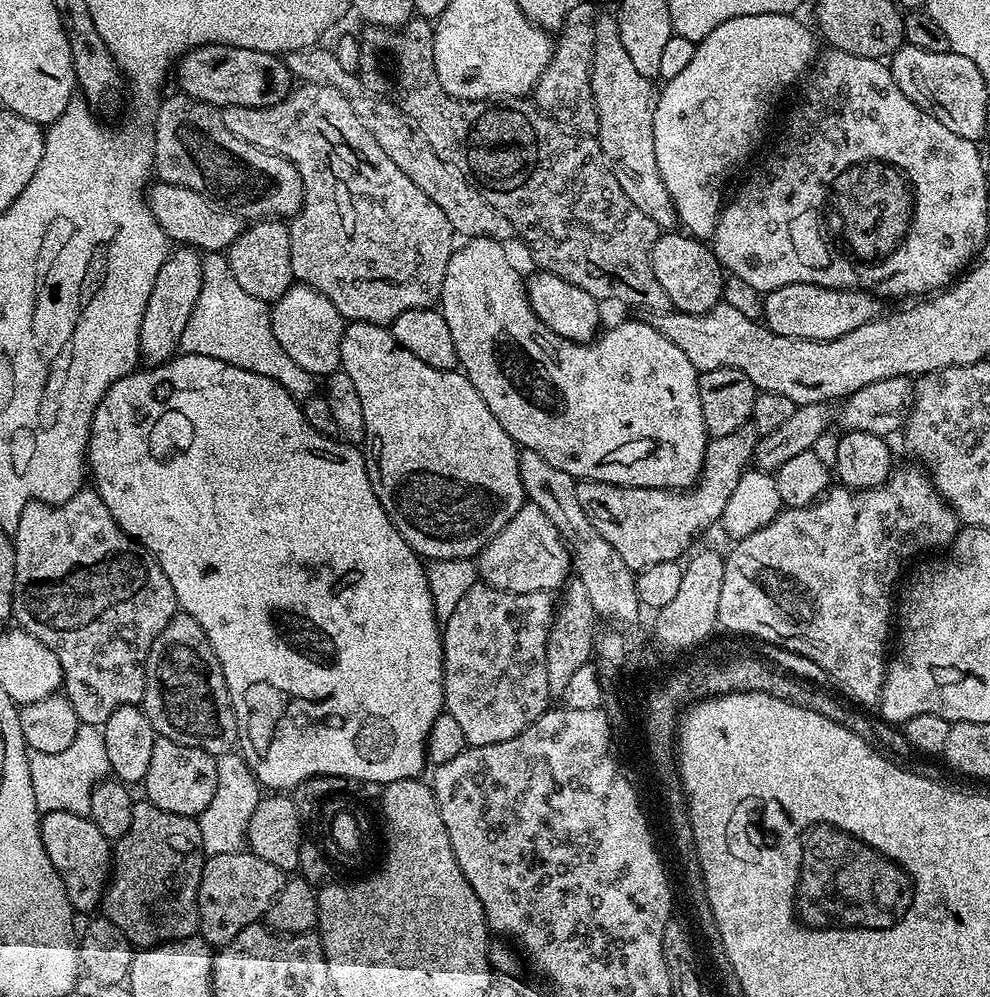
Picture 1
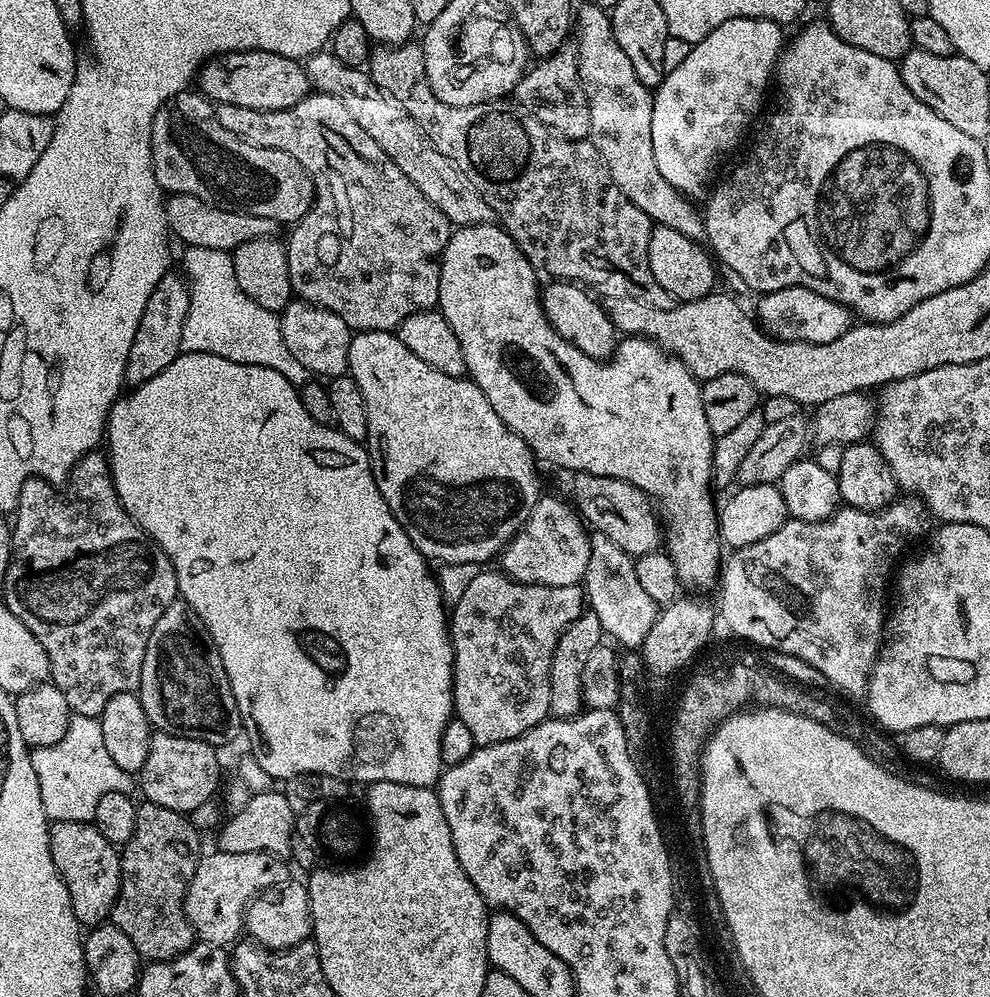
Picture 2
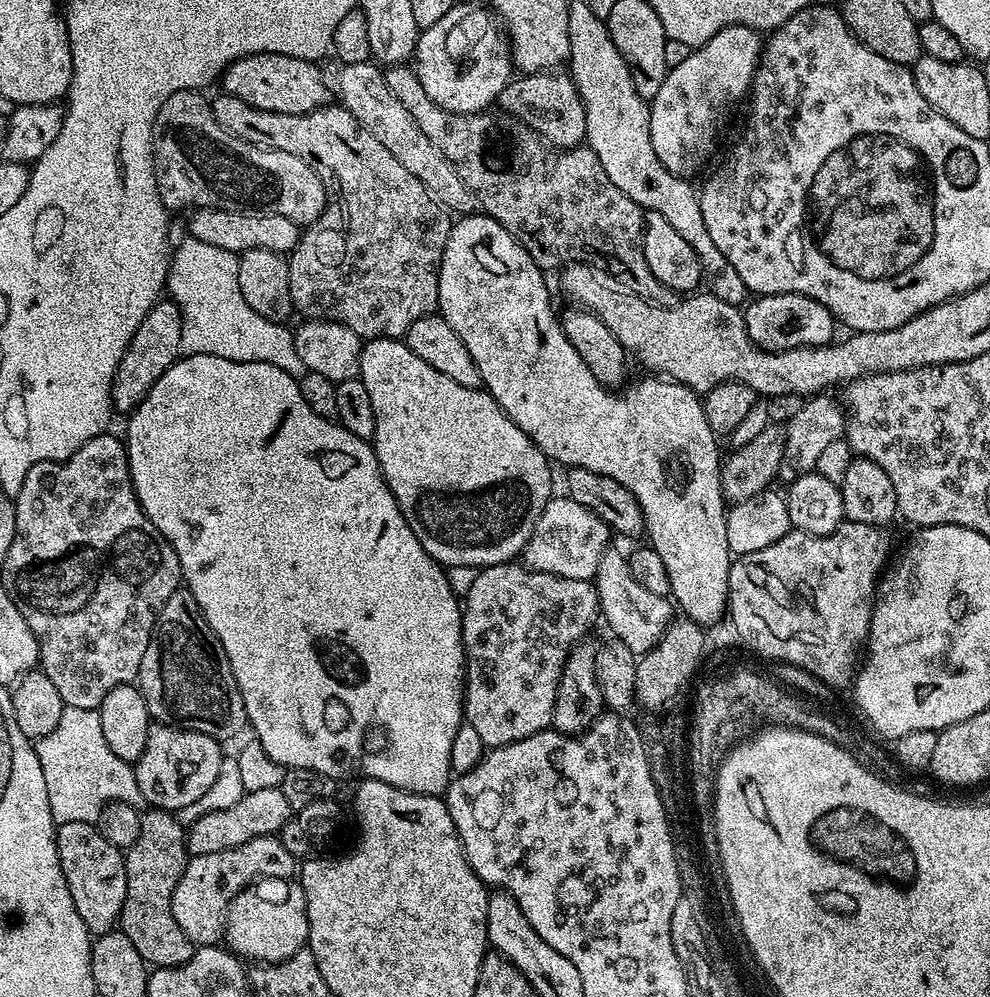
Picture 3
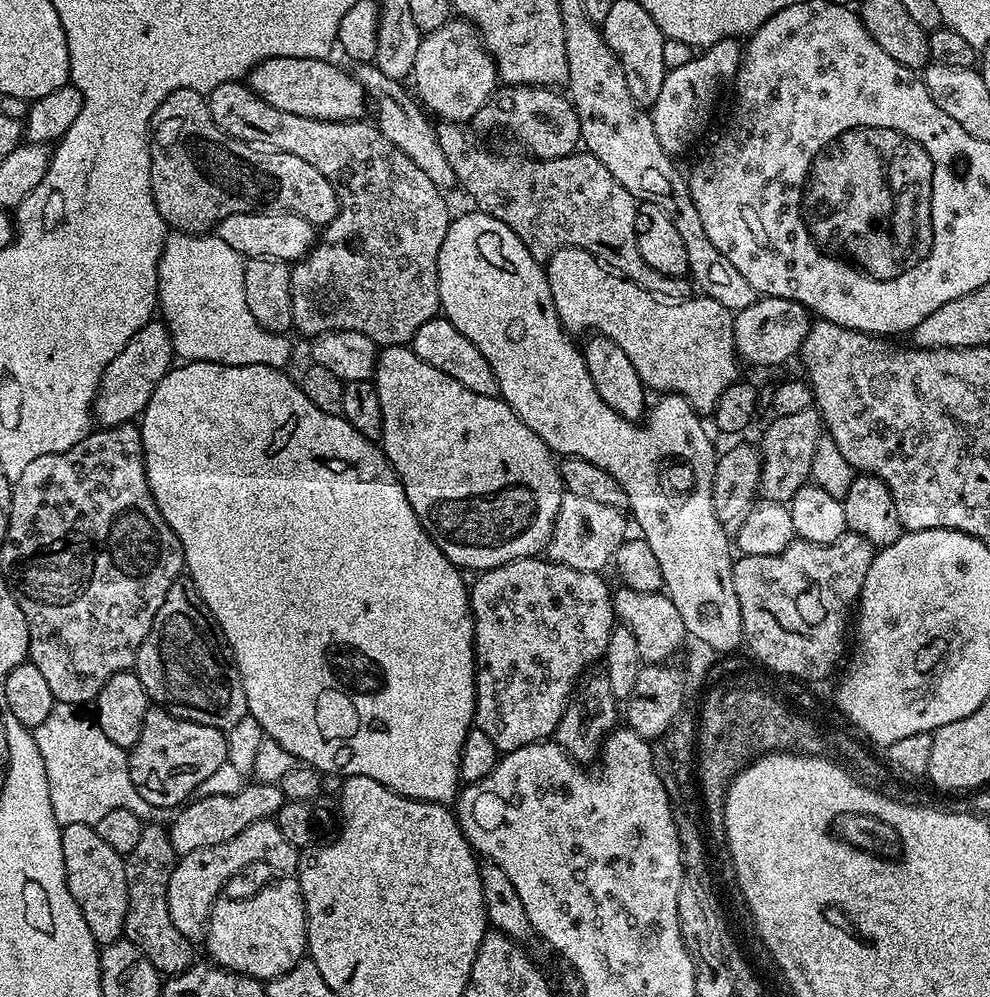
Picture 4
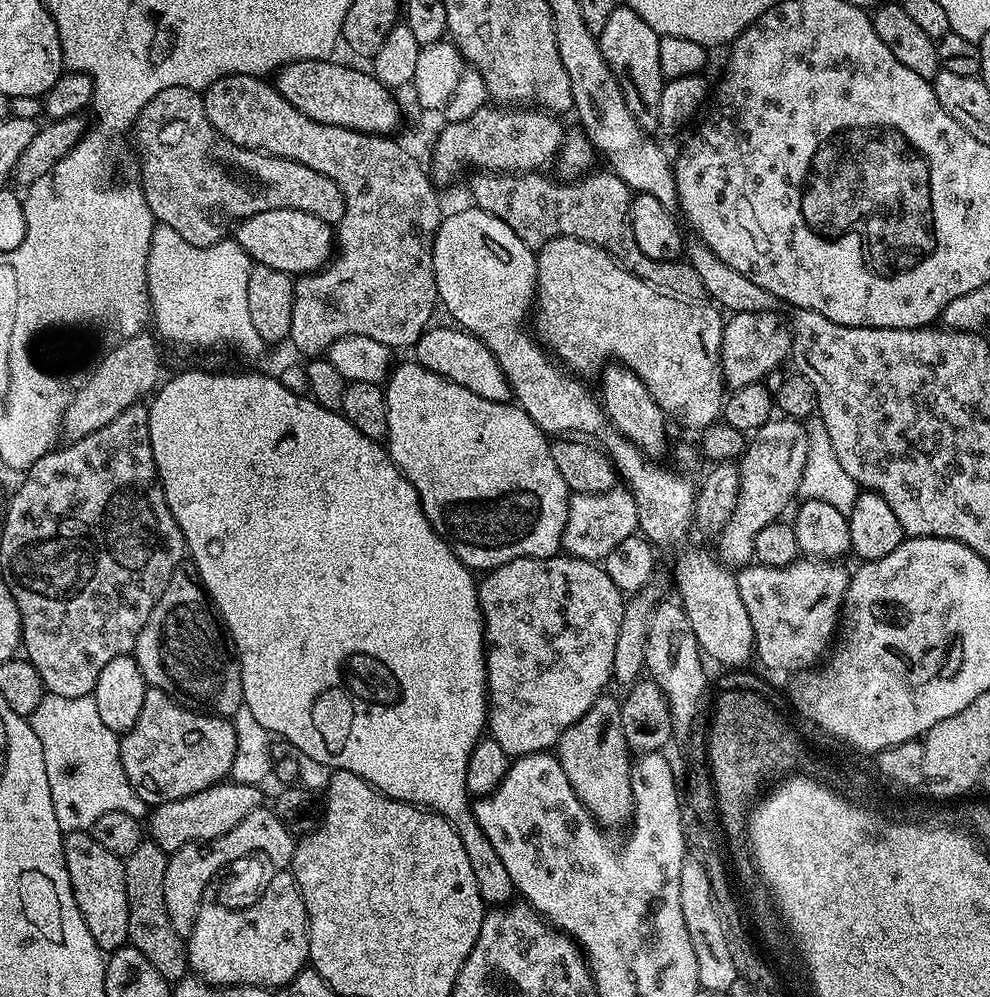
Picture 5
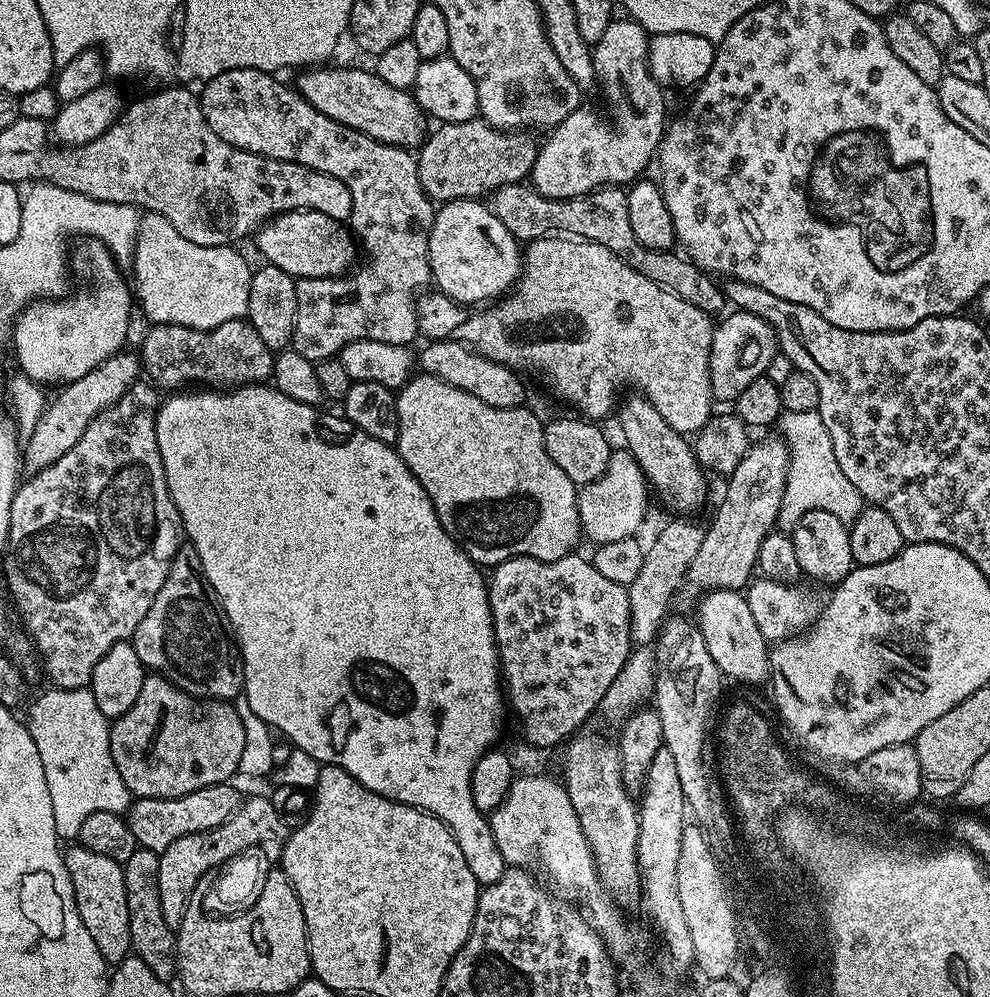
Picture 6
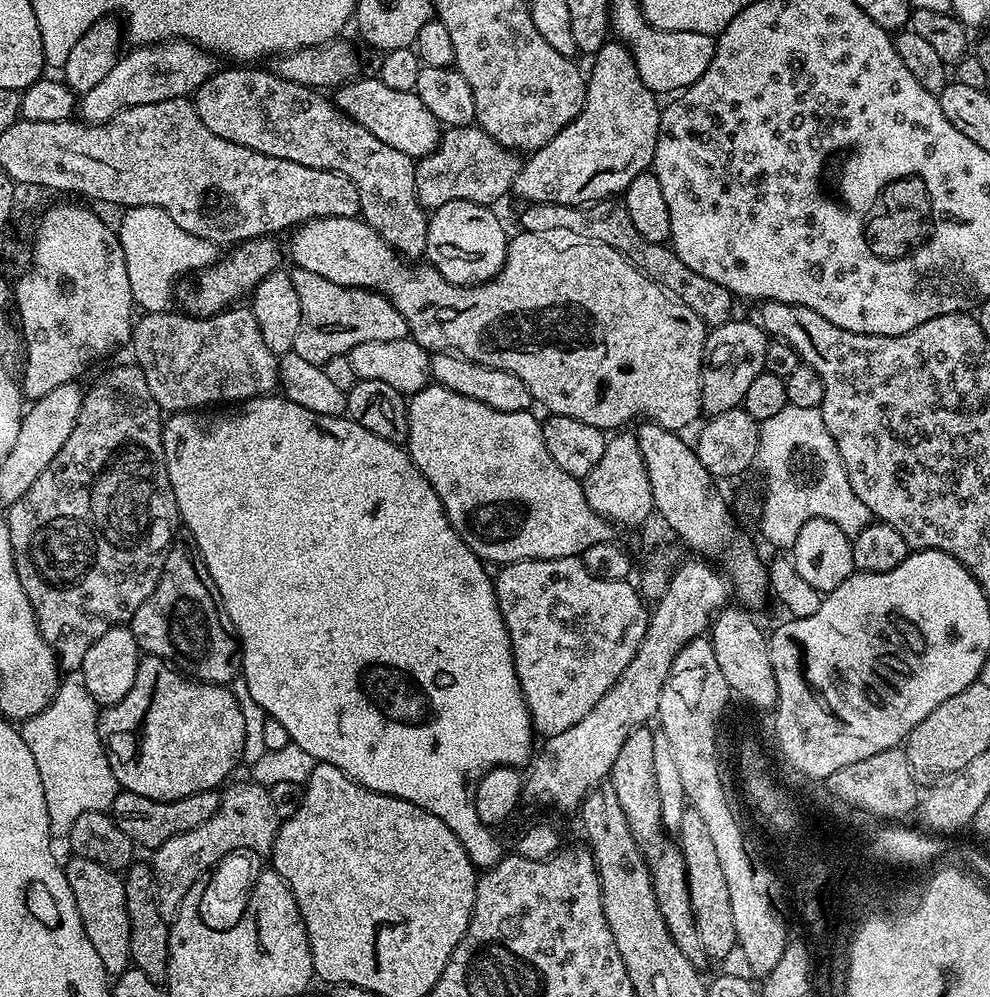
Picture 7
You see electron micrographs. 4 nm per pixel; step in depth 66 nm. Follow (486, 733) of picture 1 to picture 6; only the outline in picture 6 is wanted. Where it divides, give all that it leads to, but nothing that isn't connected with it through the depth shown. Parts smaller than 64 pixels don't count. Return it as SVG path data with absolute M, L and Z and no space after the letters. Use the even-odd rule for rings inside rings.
M569 554L558 558L554 562L542 562L529 556L515 556L509 560L503 560L501 564L495 565L487 577L488 601L492 611L492 625L496 635L496 652L500 655L500 670L502 673L502 687L506 693L507 703L510 705L510 712L516 715L520 723L520 732L528 744L536 748L552 748L555 744L563 745L581 727L580 723L588 715L595 713L600 700L610 684L617 678L618 672L626 663L630 651L633 649L632 627L630 626L630 598L625 585L618 582L610 582L610 578L602 578L598 570L594 570L591 559L584 560L577 554Z

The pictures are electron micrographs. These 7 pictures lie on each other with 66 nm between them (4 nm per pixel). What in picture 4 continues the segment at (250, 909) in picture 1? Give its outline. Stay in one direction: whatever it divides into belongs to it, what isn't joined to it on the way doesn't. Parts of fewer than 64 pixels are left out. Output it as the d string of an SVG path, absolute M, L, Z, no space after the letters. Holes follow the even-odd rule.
M272 818L259 820L246 826L246 830L242 830L242 834L234 834L234 838L230 838L230 842L218 842L218 846L190 850L190 854L177 859L174 874L170 874L168 905L170 906L170 919L173 920L174 927L182 934L182 938L193 942L203 941L208 931L208 916L211 914L213 906L216 905L216 901L221 899L223 892L220 891L227 886L228 880L234 879L243 868L248 868L251 864L258 863L259 860L269 860L280 871L277 873L292 874L300 867L300 857L301 853L294 846L290 846L290 842L286 842L282 830L278 830L275 819Z

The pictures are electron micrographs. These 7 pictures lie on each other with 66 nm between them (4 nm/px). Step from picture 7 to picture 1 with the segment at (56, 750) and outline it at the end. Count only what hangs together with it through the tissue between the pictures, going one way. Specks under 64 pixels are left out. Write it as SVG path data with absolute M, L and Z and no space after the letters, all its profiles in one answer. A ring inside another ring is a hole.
M81 724L74 742L59 754L32 752L28 757L30 782L34 786L34 802L41 813L69 812L88 816L90 798L101 780L109 775L106 742L103 731L91 724Z

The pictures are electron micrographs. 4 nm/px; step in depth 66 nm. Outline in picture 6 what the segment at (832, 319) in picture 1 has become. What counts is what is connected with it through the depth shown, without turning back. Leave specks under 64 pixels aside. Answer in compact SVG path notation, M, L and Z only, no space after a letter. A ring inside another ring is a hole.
M739 310L731 314L733 316L725 315L725 320L713 327L710 342L710 386L717 401L735 402L738 394L742 394L754 378L765 375L771 369L772 359L778 355L776 331L762 322L762 318Z

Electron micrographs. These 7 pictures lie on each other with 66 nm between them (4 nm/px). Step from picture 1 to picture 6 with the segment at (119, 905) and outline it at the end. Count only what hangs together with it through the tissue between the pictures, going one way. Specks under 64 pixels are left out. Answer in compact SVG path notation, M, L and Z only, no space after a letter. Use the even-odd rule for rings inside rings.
M137 847L134 854L124 866L124 885L126 886L126 910L130 910L130 938L132 952L158 978L171 981L176 971L176 932L166 926L166 918L162 918L162 898L158 898L158 862L159 855L142 847Z

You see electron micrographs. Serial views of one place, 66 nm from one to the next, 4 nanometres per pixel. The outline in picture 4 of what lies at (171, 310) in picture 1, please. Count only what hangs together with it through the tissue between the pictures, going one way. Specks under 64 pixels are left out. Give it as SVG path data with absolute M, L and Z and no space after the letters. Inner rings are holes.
M153 318L146 326L142 326L142 330L138 330L138 334L134 334L134 338L130 338L122 354L118 354L118 358L114 358L110 366L106 366L100 379L100 388L92 401L95 423L112 428L116 424L135 421L150 402L154 386L162 382L162 378L173 364L172 335L168 333L168 325L163 319Z

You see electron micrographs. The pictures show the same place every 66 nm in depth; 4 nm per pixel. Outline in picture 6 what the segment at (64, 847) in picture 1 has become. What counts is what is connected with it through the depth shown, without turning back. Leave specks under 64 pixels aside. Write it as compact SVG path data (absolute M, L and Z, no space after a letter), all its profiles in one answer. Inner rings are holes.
M72 846L64 852L64 865L72 879L74 898L78 914L98 946L105 964L121 964L132 952L130 938L130 910L126 910L126 886L124 885L124 866L106 854L94 854L94 850L83 846Z

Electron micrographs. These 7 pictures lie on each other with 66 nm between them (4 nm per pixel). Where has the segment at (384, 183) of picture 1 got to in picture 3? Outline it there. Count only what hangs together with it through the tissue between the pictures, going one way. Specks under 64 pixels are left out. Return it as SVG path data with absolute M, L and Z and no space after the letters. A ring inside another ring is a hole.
M220 94L217 100L213 99L211 106L218 126L222 126L227 132L232 132L243 140L267 142L271 147L280 148L286 154L294 154L298 158L302 158L302 162L306 162L320 175L320 180L328 190L329 202L324 208L324 212L313 224L307 225L301 231L300 241L296 243L296 247L287 257L288 273L290 274L290 298L293 309L299 315L301 312L301 317L310 320L333 320L344 324L365 341L381 340L382 338L394 340L407 337L410 326L414 326L414 322L418 322L418 318L431 316L437 311L440 302L438 298L440 263L442 254L446 250L446 242L453 221L450 219L449 213L441 208L436 199L429 194L426 186L422 186L422 182L418 182L418 178L414 178L414 174L410 174L410 170L406 170L406 166L402 166L402 162L398 162L398 158L394 158L394 154L390 154L390 150L386 150L386 146L382 146L382 142L378 142L378 138L374 138L374 134L365 130L342 106L335 106L336 108L325 106L306 114L274 114L266 110L258 110L254 106L250 106L250 102L242 102L242 98L234 98L227 94Z

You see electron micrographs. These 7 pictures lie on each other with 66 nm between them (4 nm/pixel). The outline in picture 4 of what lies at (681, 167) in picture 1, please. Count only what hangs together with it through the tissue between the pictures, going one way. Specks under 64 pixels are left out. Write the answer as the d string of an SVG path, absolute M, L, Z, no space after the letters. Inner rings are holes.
M729 38L714 46L703 49L693 55L692 60L677 69L668 69L668 77L662 82L662 90L658 93L658 102L650 106L650 115L654 134L662 146L670 154L684 152L700 136L712 107L716 104L716 95L724 83L735 81L736 72L740 68L742 44L739 39Z

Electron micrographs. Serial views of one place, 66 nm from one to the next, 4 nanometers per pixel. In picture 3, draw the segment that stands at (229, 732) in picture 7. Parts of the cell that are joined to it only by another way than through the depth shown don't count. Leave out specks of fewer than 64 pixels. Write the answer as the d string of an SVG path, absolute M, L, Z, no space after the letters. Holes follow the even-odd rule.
M172 722L153 723L148 730L146 750L134 762L138 790L142 790L145 801L154 808L175 810L190 805L190 802L202 797L202 794L213 785L214 778L218 777L219 767L226 757L223 751L220 752L220 748L222 748L221 741L196 732L192 728L177 726Z

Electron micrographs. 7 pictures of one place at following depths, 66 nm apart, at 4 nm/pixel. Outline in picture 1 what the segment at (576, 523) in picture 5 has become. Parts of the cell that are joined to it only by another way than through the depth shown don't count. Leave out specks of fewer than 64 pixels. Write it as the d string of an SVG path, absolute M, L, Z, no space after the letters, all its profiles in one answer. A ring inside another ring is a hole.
M531 502L522 505L518 514L506 522L504 529L480 551L478 557L479 579L500 592L514 594L555 593L565 587L571 568L568 546L561 540L554 522L550 522L550 518Z

